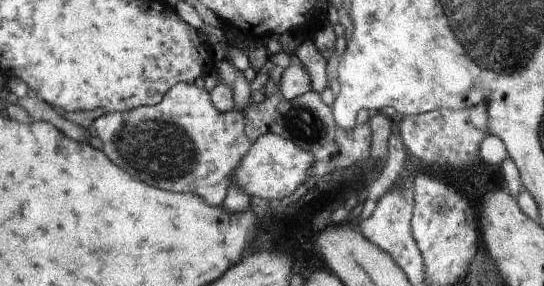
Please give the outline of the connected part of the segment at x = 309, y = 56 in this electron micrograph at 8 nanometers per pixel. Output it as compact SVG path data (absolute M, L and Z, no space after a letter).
M305 39L292 54L298 56L301 65L308 71L312 90L321 94L329 84L326 72L327 58L316 50L313 39Z

